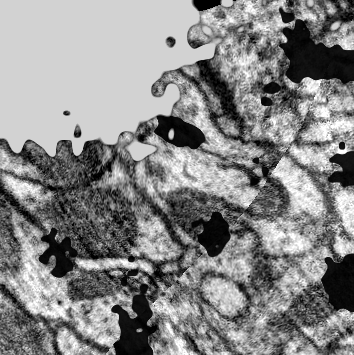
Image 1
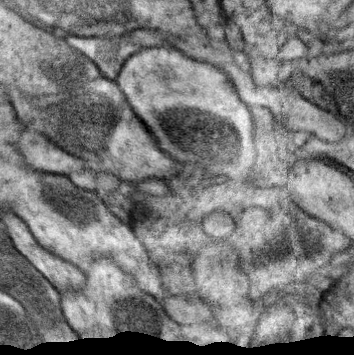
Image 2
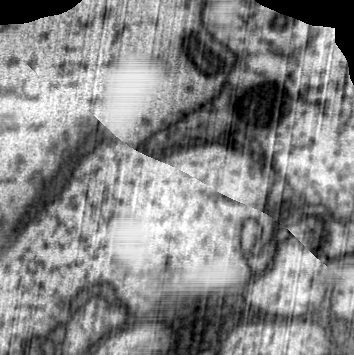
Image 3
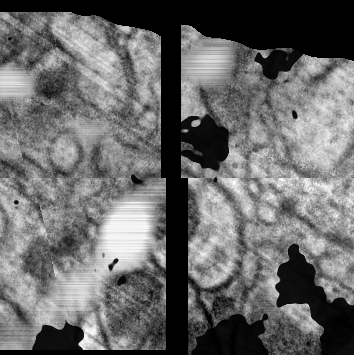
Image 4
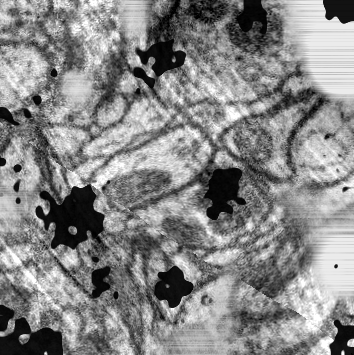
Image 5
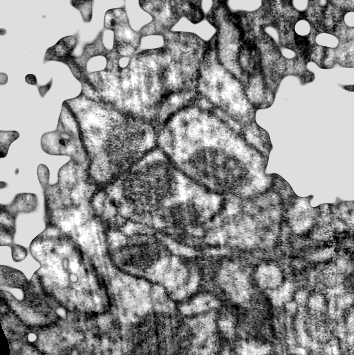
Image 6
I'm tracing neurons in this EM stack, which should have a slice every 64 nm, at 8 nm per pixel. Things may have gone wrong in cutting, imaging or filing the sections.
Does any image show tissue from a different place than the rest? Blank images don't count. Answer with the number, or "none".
3

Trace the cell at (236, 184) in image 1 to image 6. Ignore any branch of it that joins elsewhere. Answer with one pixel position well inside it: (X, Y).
(207, 149)

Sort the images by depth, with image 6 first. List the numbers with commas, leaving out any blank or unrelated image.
6, 5, 4, 2, 1

